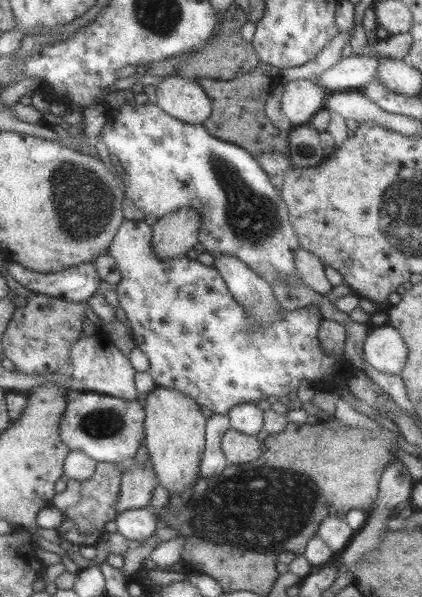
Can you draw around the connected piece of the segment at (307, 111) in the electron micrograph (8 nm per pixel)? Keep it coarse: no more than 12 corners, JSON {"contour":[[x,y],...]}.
{"contour":[[311,79],[285,82],[280,109],[291,127],[308,125],[329,92]]}

